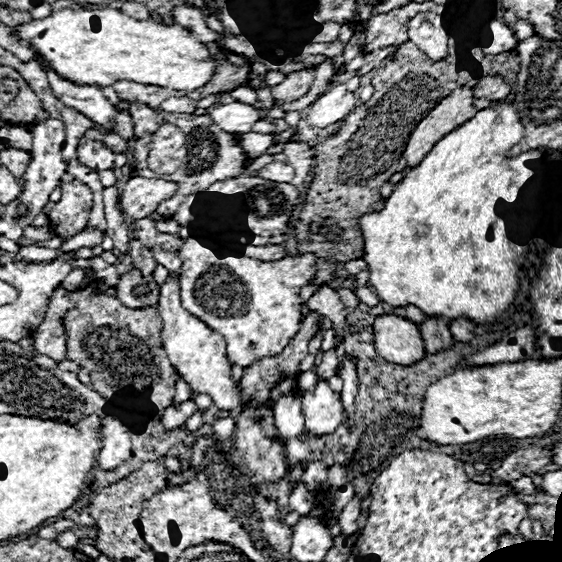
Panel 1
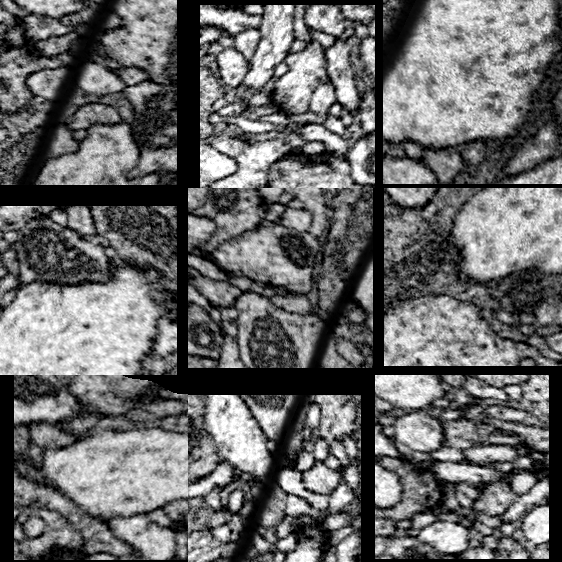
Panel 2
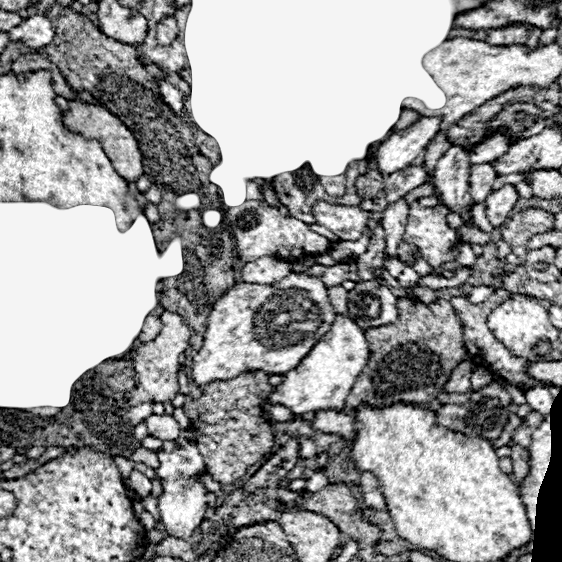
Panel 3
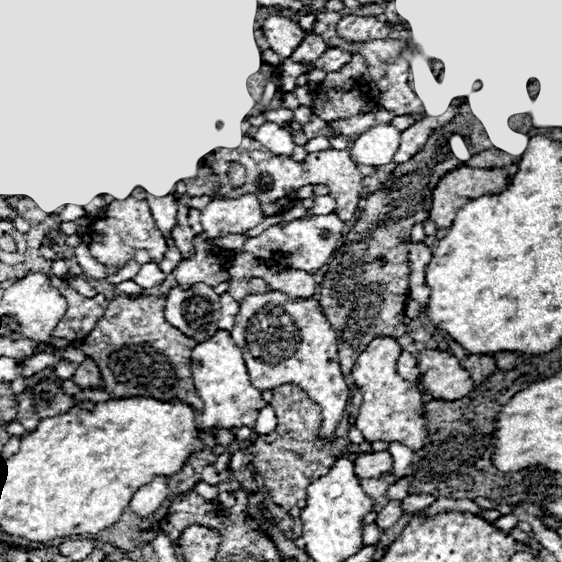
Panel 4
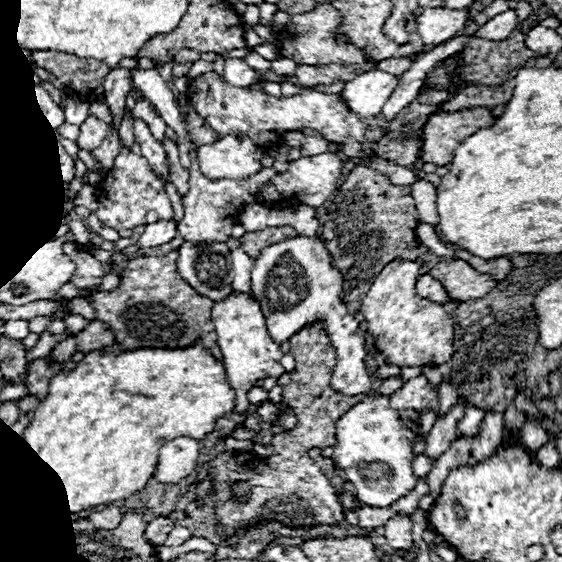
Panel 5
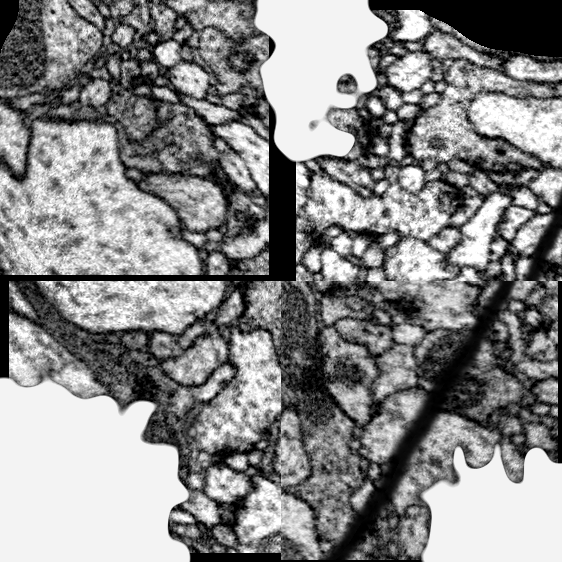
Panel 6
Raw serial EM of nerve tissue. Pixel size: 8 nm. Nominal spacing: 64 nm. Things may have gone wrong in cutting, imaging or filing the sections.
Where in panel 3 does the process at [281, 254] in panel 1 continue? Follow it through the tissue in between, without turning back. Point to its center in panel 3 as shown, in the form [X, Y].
[266, 271]

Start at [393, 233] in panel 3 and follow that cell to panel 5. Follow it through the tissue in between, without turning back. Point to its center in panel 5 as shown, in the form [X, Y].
[154, 152]

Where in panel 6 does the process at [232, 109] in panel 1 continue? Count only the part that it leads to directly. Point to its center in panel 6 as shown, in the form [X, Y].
[411, 178]

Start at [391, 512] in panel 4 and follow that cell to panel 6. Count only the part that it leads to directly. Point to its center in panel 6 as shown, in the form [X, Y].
[205, 511]

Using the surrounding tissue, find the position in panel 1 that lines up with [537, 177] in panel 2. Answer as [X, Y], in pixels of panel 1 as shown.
[517, 367]

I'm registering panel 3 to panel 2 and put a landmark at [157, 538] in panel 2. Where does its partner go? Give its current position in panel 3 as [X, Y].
[403, 141]

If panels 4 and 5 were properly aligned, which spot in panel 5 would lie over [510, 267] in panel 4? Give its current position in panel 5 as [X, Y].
[513, 190]

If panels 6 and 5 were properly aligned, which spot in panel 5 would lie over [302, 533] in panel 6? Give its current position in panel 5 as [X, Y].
[347, 441]

